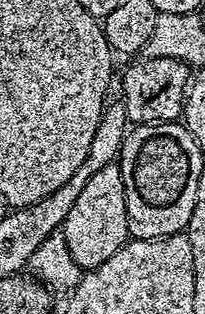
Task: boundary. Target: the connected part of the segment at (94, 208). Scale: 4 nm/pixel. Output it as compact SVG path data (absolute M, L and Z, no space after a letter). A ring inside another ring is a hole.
M117 162L103 166L99 172L92 174L84 186L83 192L77 196L72 210L68 210L68 218L60 229L62 237L68 242L68 252L83 270L98 268L116 250L120 250L130 236L128 230L128 214L126 213L126 191L124 190L124 174Z

